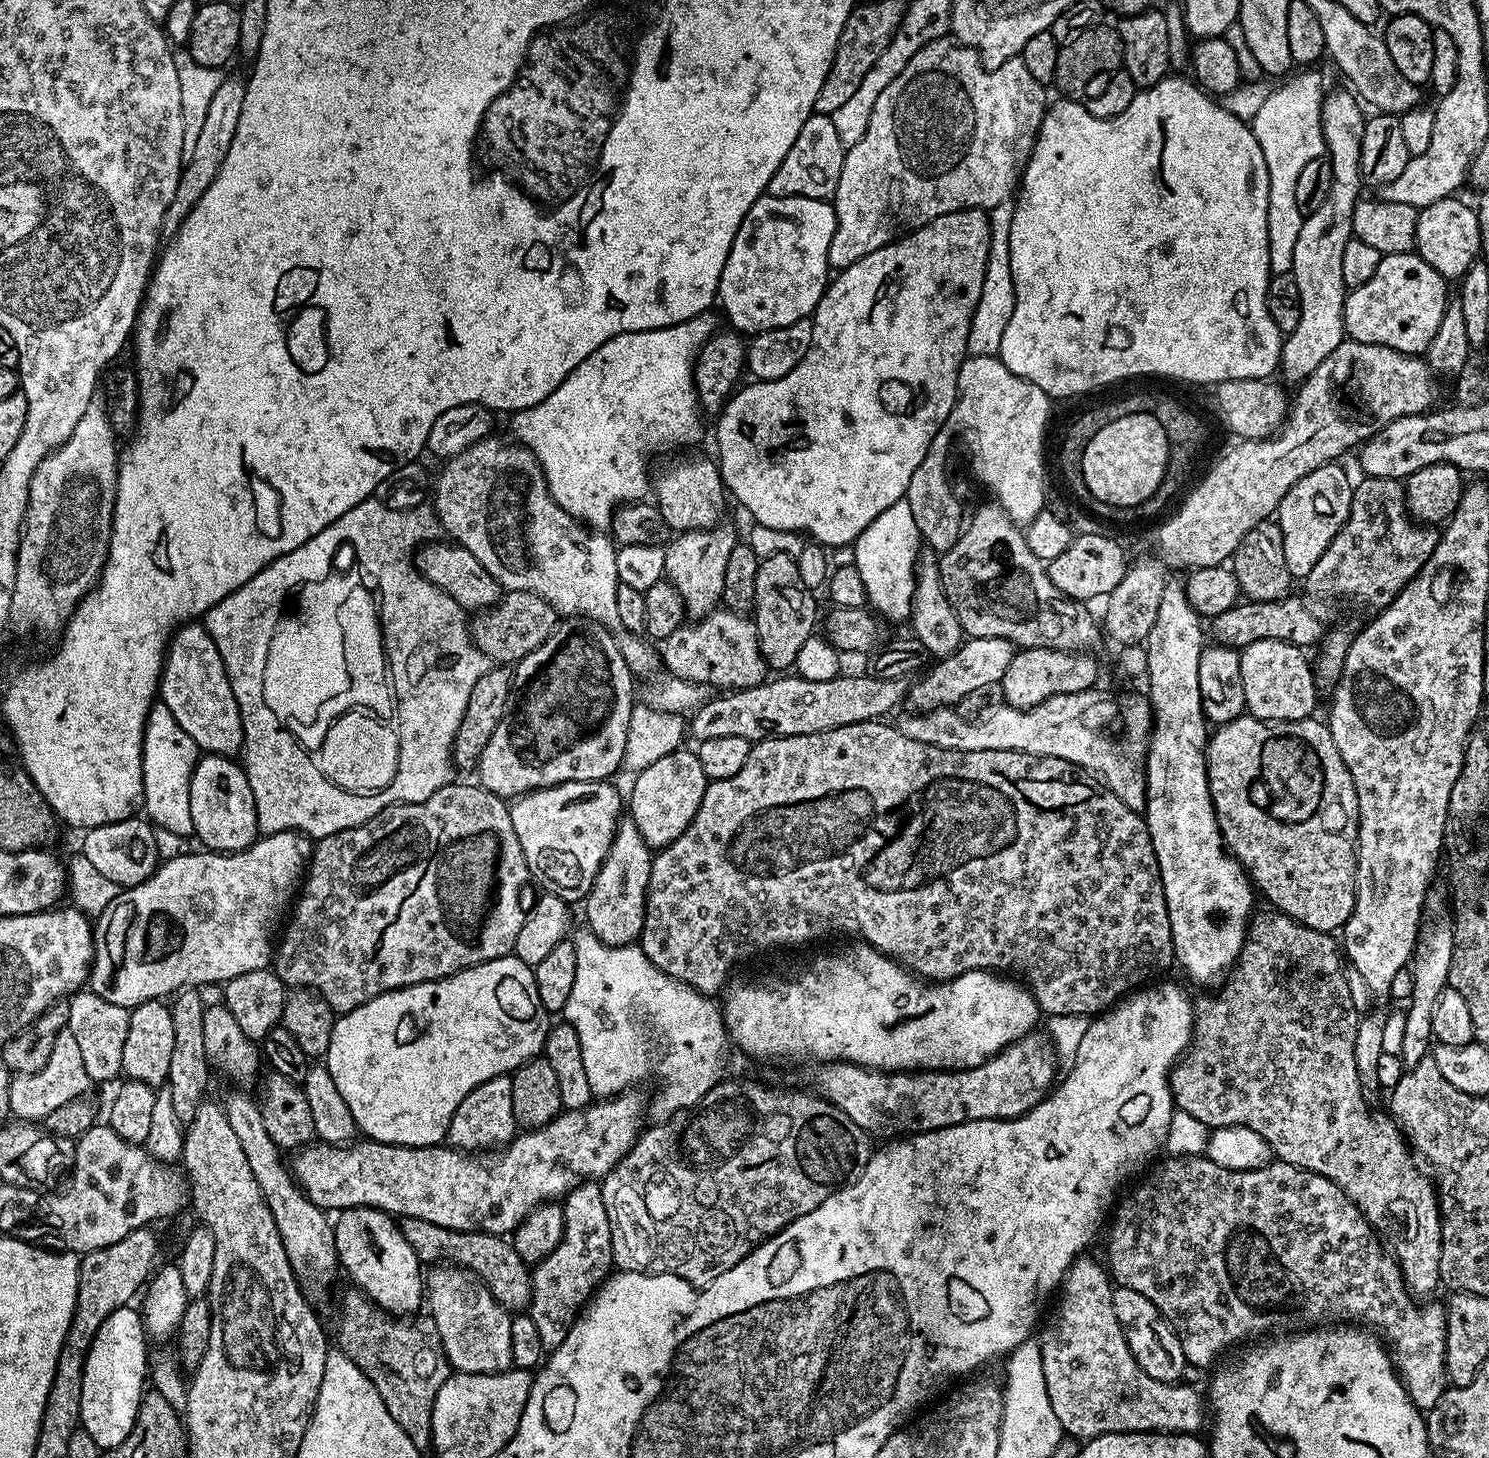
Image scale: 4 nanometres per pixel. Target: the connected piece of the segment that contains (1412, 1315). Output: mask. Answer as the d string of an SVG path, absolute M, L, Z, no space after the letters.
M1204 1154L1168 1158L1165 1164L1159 1164L1157 1163L1139 1181L1141 1184L1125 1200L1123 1197L1115 1205L1114 1215L1111 1217L1110 1227L1107 1229L1107 1232L1109 1232L1106 1268L1110 1273L1111 1279L1119 1287L1138 1290L1138 1294L1146 1294L1146 1298L1150 1298L1150 1302L1154 1302L1154 1306L1158 1306L1158 1310L1163 1314L1165 1320L1168 1321L1169 1326L1176 1332L1178 1342L1182 1346L1182 1354L1191 1367L1193 1364L1196 1368L1209 1367L1208 1369L1211 1369L1217 1363L1215 1360L1227 1348L1232 1348L1235 1344L1242 1343L1243 1340L1249 1339L1248 1341L1251 1341L1253 1338L1263 1337L1265 1334L1268 1334L1263 1334L1263 1332L1268 1332L1271 1328L1300 1330L1305 1326L1315 1325L1317 1322L1331 1321L1328 1320L1331 1316L1348 1315L1352 1319L1349 1321L1363 1322L1365 1325L1375 1329L1377 1333L1386 1337L1387 1343L1394 1353L1396 1371L1399 1372L1400 1378L1404 1382L1404 1389L1410 1394L1414 1406L1425 1414L1431 1412L1434 1405L1443 1398L1446 1389L1449 1387L1448 1313L1445 1305L1443 1303L1428 1304L1432 1302L1421 1303L1424 1304L1421 1308L1416 1305L1419 1303L1414 1299L1412 1293L1409 1292L1407 1286L1404 1285L1404 1276L1400 1273L1400 1265L1397 1264L1395 1255L1391 1251L1386 1250L1386 1248L1384 1252L1379 1238L1376 1237L1375 1230L1372 1229L1375 1227L1370 1223L1368 1217L1360 1211L1360 1207L1333 1180L1317 1172L1307 1172L1305 1168L1299 1168L1293 1164L1285 1164L1283 1162L1271 1162L1262 1168L1248 1171L1227 1169L1224 1166L1218 1166L1216 1162L1210 1160Z

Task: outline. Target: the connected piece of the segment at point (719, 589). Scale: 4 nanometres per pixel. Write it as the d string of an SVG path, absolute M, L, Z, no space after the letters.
M721 522L706 530L681 532L664 548L664 575L681 595L684 611L689 617L703 618L708 613L717 611L718 605L723 601L726 565L730 563L730 550L734 550L738 542L735 526L728 523Z

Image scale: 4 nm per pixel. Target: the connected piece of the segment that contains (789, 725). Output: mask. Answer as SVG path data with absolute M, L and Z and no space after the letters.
M795 674L777 676L780 676L777 680L768 678L753 688L728 690L705 700L691 713L691 739L693 736L693 741L699 742L706 738L746 738L759 742L798 734L818 734L838 726L880 720L887 717L884 715L891 708L901 707L910 685L907 679L887 680L870 674L841 674L826 682L810 682L810 678Z

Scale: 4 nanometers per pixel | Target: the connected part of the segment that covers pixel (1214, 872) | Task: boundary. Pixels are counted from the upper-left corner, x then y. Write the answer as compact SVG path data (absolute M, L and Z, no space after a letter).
M1168 582L1165 593L1162 594L1162 602L1159 603L1158 618L1155 619L1146 641L1146 695L1151 701L1154 727L1147 746L1147 804L1142 815L1144 823L1148 825L1148 833L1152 839L1166 894L1166 910L1170 918L1175 963L1181 964L1188 971L1190 979L1197 980L1200 984L1208 984L1211 980L1219 981L1235 965L1240 951L1244 949L1250 921L1254 916L1254 884L1240 861L1225 848L1216 821L1216 811L1212 805L1208 785L1210 728L1202 710L1202 690L1198 690L1198 666L1206 647L1206 628L1200 624L1203 624L1202 618L1194 610L1194 606L1190 606L1185 585Z

